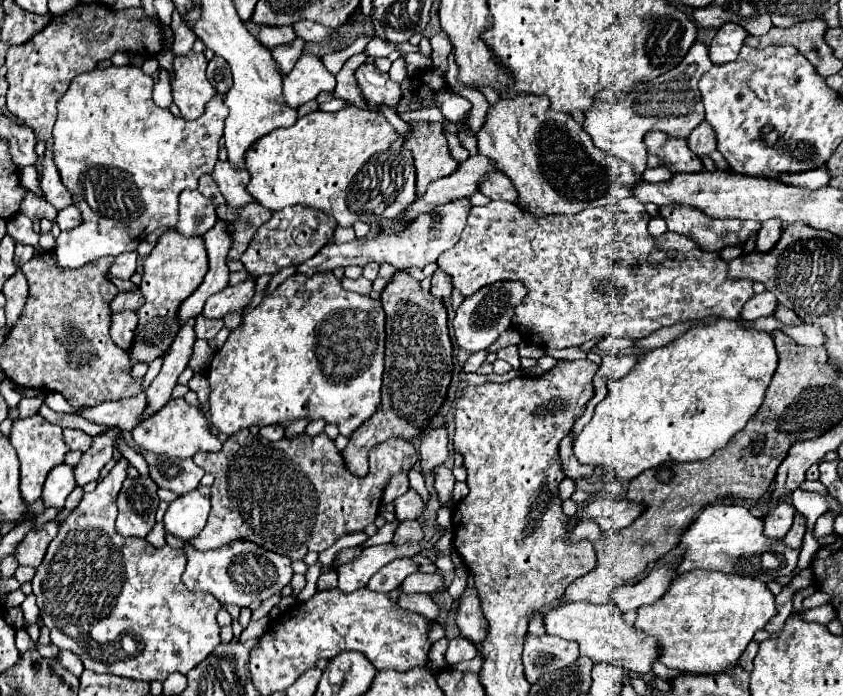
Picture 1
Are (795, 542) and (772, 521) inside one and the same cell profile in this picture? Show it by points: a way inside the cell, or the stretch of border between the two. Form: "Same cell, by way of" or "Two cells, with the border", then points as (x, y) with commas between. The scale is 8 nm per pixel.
Two cells, with the border (782, 539), (791, 530), (792, 524), (794, 523), (795, 515), (797, 513)

